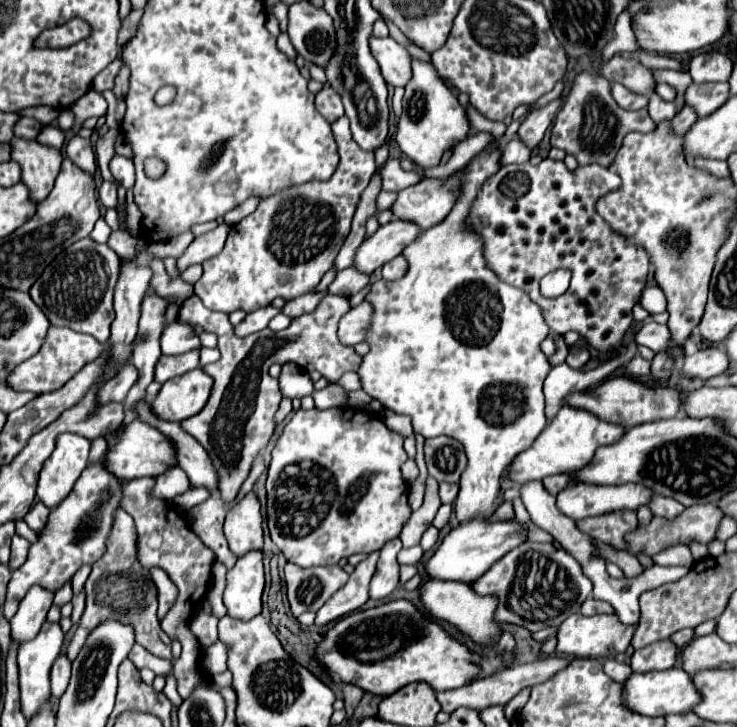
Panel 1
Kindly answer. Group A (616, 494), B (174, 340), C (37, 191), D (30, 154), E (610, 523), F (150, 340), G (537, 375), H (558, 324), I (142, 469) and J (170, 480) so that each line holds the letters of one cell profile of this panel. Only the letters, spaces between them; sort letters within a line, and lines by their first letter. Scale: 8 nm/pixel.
A
B
C D
E
F
G
H
I
J

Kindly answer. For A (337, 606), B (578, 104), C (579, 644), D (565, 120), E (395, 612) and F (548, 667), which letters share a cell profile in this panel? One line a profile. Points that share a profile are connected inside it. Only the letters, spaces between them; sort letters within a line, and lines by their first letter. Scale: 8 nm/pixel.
A
B D
C
E
F

